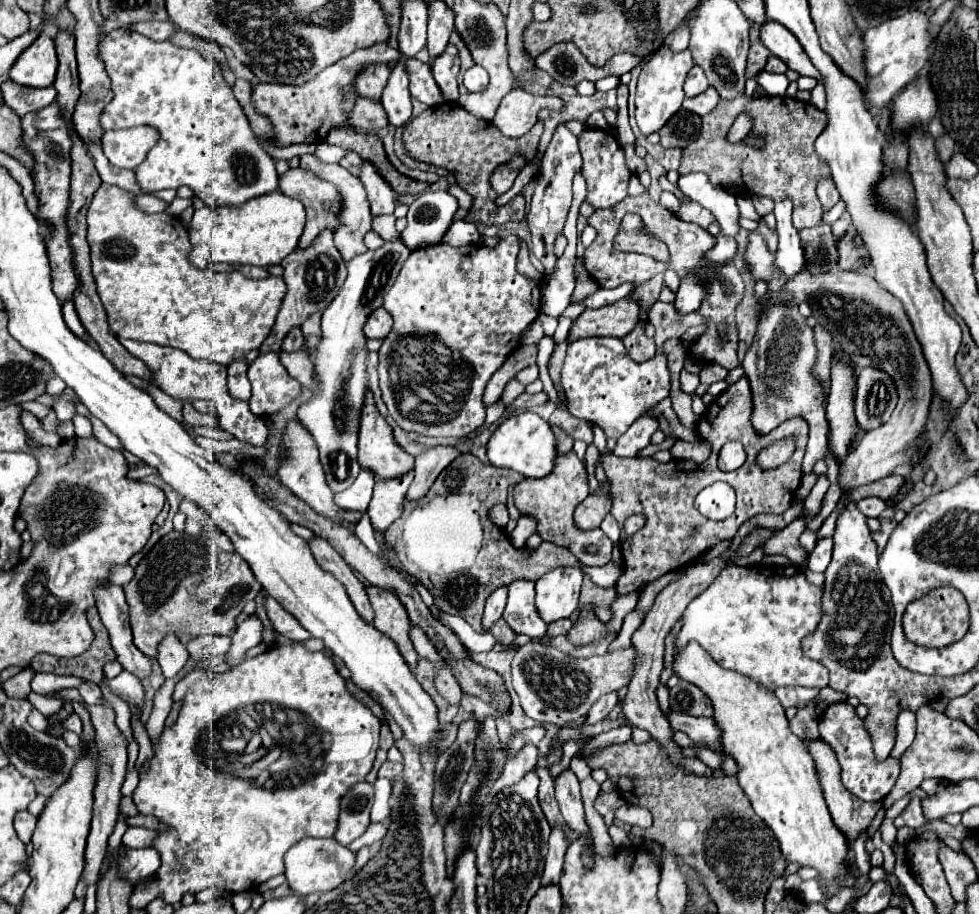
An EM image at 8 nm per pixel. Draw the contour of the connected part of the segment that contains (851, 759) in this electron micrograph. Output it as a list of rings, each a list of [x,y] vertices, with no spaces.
[[[848,702],[830,704],[828,710],[820,716],[820,738],[834,748],[838,762],[842,766],[842,782],[852,794],[856,794],[862,800],[878,800],[878,802],[888,796],[888,792],[898,780],[900,762],[892,758],[876,762],[870,736],[864,730],[864,722],[856,716],[854,706],[850,706]]]

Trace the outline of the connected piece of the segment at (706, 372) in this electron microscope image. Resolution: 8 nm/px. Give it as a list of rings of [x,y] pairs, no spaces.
[[[708,362],[708,364],[704,364],[702,370],[700,370],[700,386],[696,388],[696,394],[702,396],[702,394],[706,392],[706,388],[708,388],[712,382],[724,380],[726,374],[728,374],[728,370],[722,368],[722,366],[716,364],[716,362]]]

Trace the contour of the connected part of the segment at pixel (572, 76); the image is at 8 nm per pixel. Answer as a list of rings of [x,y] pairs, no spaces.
[[[556,44],[536,58],[536,66],[564,86],[576,86],[582,80],[598,82],[606,76],[604,68],[592,66],[574,44]]]

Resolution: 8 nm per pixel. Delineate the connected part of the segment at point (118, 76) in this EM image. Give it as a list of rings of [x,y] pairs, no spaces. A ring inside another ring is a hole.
[[[112,30],[110,34],[106,34],[100,44],[98,44],[98,58],[102,60],[104,68],[106,68],[106,74],[108,78],[112,80],[112,92],[114,92],[114,98],[106,104],[106,108],[102,110],[100,114],[100,126],[102,130],[118,130],[118,128],[134,128],[134,126],[154,126],[160,134],[160,140],[156,142],[156,146],[148,152],[146,160],[134,170],[136,174],[136,182],[142,190],[142,194],[152,194],[152,192],[158,192],[158,190],[166,190],[166,188],[180,188],[180,186],[188,186],[192,188],[192,192],[204,200],[204,204],[208,204],[210,208],[216,208],[216,206],[242,206],[244,202],[248,202],[250,198],[258,198],[258,196],[264,196],[264,194],[270,194],[270,192],[276,192],[278,190],[278,172],[274,168],[274,160],[264,152],[264,148],[258,144],[256,140],[256,134],[252,132],[250,124],[248,124],[248,118],[246,114],[242,112],[242,106],[238,104],[238,100],[234,98],[232,90],[226,86],[224,78],[222,78],[222,72],[218,70],[216,64],[210,64],[206,58],[202,58],[196,50],[186,50],[186,48],[180,48],[180,46],[174,46],[172,42],[154,42],[138,32],[132,32],[132,30]]]

